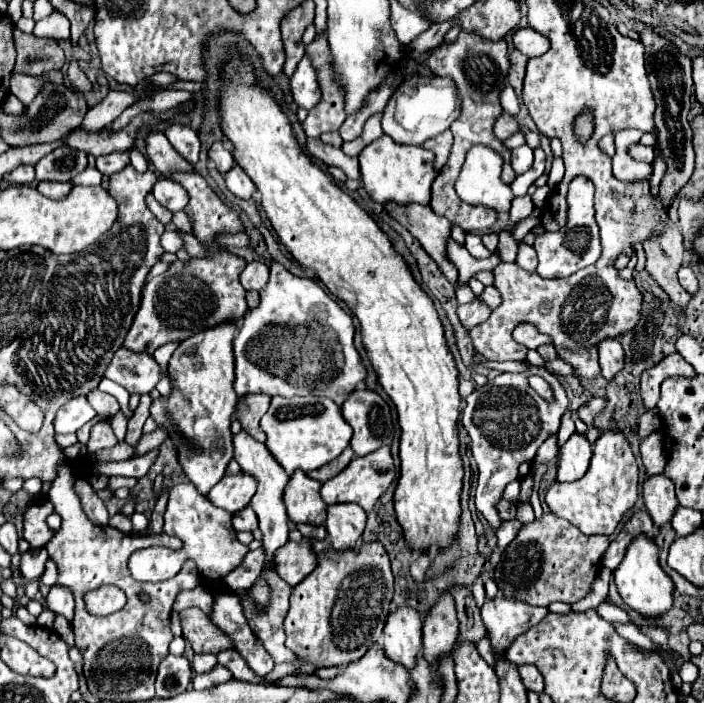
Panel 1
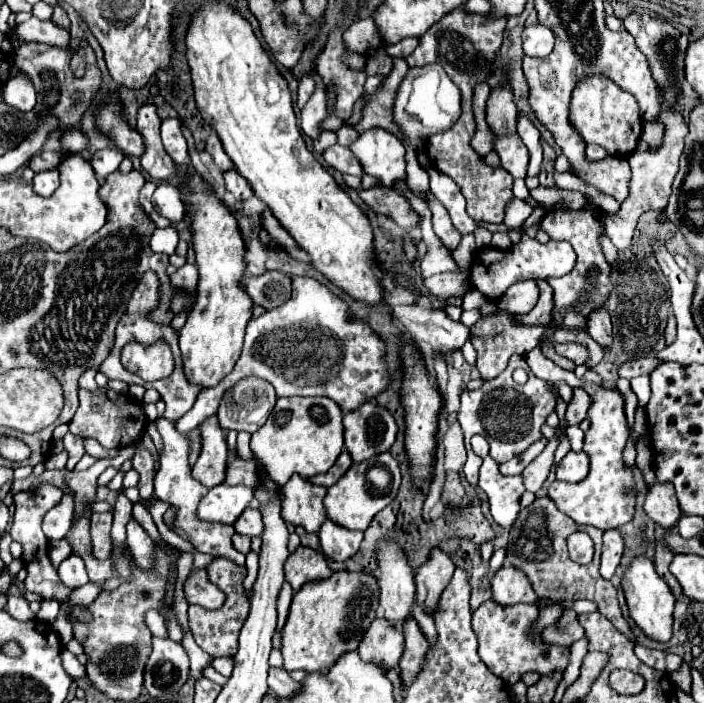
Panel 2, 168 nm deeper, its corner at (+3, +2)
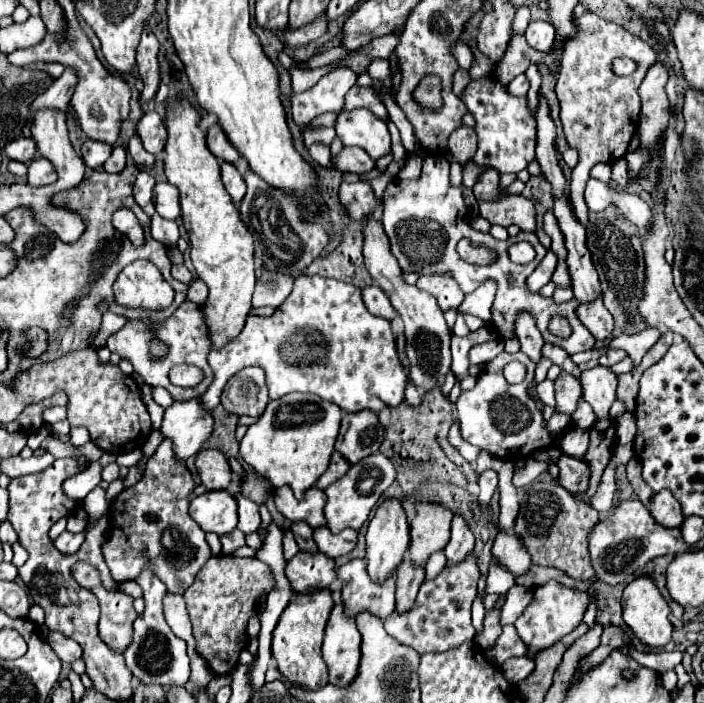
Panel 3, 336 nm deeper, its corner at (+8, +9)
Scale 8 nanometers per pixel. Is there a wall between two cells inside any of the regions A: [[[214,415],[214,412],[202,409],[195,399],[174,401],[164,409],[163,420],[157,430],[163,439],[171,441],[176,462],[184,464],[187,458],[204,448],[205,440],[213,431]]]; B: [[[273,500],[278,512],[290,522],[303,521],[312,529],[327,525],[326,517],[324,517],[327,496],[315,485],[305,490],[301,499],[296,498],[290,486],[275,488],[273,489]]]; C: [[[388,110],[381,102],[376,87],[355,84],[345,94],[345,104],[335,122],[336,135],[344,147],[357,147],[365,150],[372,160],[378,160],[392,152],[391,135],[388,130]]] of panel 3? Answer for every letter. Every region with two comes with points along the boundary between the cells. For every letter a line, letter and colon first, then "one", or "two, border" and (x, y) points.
A: one
B: one
C: two, border (340, 112), (344, 110), (349, 111), (357, 107), (365, 107), (386, 123)

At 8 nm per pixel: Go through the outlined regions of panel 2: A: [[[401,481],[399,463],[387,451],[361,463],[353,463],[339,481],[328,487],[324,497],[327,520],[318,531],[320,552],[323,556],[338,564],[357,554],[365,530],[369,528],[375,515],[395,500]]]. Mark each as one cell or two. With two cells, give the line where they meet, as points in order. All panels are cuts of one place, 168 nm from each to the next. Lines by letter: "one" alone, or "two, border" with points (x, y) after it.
A: two, border (327, 520), (331, 520), (340, 526), (358, 529), (363, 532)

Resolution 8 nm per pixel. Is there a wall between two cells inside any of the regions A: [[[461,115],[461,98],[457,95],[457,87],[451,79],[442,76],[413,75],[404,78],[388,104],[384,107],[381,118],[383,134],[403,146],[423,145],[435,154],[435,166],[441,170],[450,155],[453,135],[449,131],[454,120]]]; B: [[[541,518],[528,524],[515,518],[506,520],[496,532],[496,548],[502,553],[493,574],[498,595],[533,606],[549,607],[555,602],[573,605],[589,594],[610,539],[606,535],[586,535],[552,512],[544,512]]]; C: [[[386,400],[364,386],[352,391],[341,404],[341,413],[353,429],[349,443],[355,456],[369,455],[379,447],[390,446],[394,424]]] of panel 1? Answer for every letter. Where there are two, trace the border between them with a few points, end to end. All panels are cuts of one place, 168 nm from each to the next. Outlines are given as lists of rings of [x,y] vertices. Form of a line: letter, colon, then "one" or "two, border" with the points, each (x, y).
A: two, border (448, 130), (446, 129), (428, 138), (423, 144)
B: two, border (523, 524), (514, 538), (501, 552)
C: one

